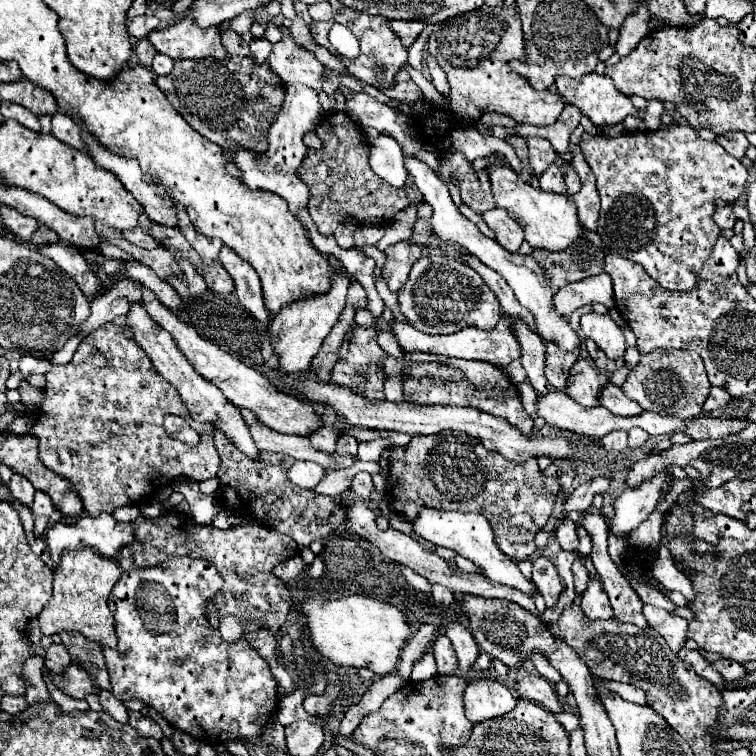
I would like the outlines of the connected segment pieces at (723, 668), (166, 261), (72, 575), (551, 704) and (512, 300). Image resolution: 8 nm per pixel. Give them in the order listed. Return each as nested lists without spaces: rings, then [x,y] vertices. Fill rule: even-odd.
[[[720,658],[720,660],[712,662],[712,666],[718,668],[718,672],[722,674],[722,678],[728,680],[728,682],[734,682],[734,680],[738,680],[738,678],[742,678],[746,674],[744,666],[740,666],[734,660],[726,660],[726,658]]]
[[[112,232],[106,240],[131,254],[136,261],[150,267],[160,278],[168,278],[170,274],[180,274],[178,262],[172,260],[170,250],[166,250],[166,248],[143,250],[125,240],[118,232]]]
[[[88,546],[66,550],[60,558],[58,568],[54,570],[54,592],[38,616],[42,634],[50,636],[58,634],[60,630],[78,630],[98,644],[116,648],[118,638],[114,632],[114,616],[108,608],[108,596],[120,576],[122,570],[116,560],[106,560]]]
[[[530,674],[530,676],[524,676],[524,678],[516,684],[516,690],[518,690],[518,696],[520,696],[520,698],[538,702],[538,704],[542,704],[544,708],[552,710],[554,714],[566,712],[566,704],[564,704],[562,698],[556,694],[556,690],[550,686],[550,682],[544,680],[542,676],[532,676],[532,674]]]
[[[462,254],[460,258],[464,258],[464,262],[466,264],[470,264],[476,272],[480,272],[480,276],[484,278],[484,282],[494,290],[494,294],[498,296],[498,300],[500,300],[500,306],[502,306],[502,310],[504,310],[504,314],[510,314],[510,316],[518,316],[518,318],[522,318],[522,320],[526,320],[528,322],[528,326],[532,328],[532,330],[536,330],[534,328],[534,320],[532,320],[532,314],[526,310],[526,308],[522,308],[520,304],[518,304],[518,300],[516,300],[516,296],[514,296],[514,292],[512,292],[512,288],[492,270],[492,268],[488,268],[482,260],[476,260],[474,256],[470,256],[470,254]]]

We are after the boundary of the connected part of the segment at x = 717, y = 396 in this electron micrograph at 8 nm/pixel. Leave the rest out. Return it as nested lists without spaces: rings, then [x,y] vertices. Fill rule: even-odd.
[[[712,386],[710,394],[708,394],[706,402],[704,402],[704,412],[712,412],[712,410],[716,410],[716,408],[726,406],[726,404],[730,402],[730,398],[732,398],[732,396],[728,396],[728,392],[724,392],[724,388]]]

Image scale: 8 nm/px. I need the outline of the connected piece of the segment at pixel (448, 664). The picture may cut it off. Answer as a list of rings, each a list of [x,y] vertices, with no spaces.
[[[438,634],[434,638],[434,658],[438,666],[438,674],[454,674],[458,668],[456,654],[452,648],[452,642],[448,640],[446,634]]]

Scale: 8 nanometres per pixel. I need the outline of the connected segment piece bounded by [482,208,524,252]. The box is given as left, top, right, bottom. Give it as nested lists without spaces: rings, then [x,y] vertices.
[[[504,208],[488,210],[482,214],[482,218],[496,232],[496,242],[500,246],[504,246],[508,252],[518,252],[520,244],[524,242],[524,230],[508,216],[508,212],[504,212]]]

